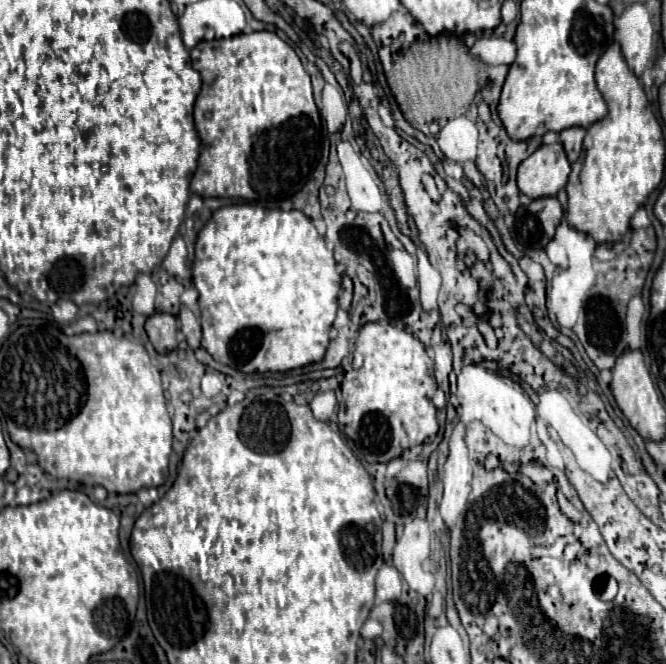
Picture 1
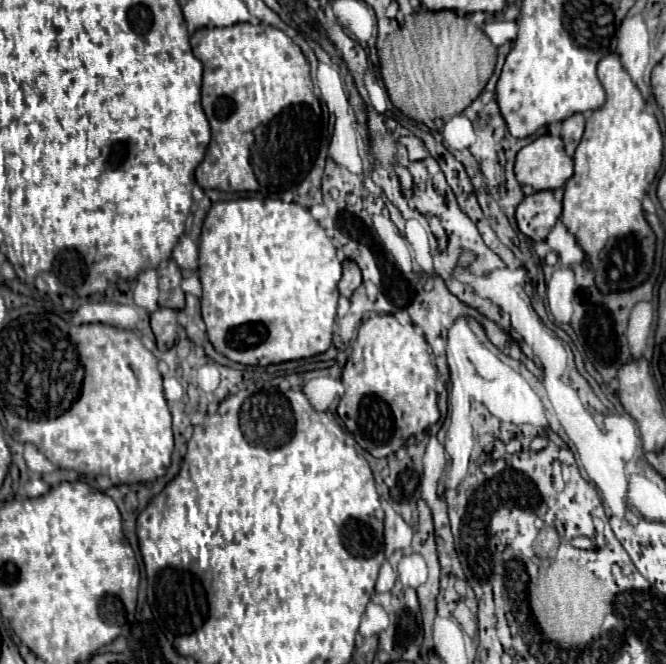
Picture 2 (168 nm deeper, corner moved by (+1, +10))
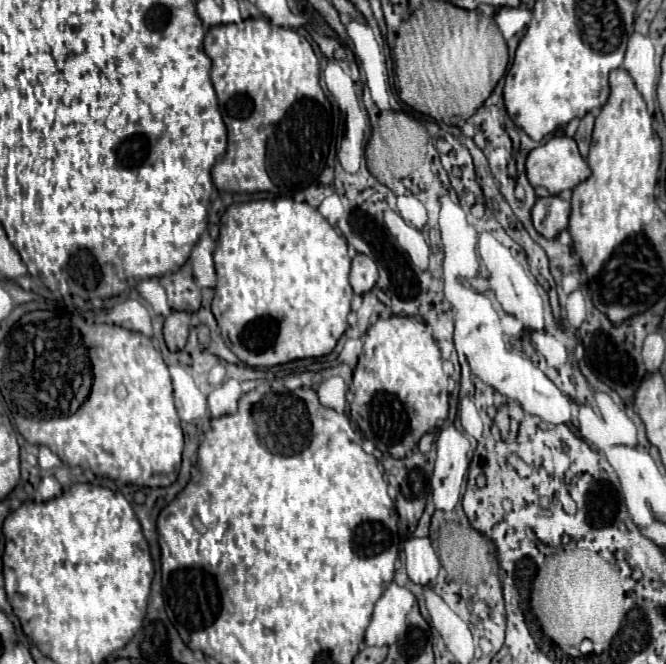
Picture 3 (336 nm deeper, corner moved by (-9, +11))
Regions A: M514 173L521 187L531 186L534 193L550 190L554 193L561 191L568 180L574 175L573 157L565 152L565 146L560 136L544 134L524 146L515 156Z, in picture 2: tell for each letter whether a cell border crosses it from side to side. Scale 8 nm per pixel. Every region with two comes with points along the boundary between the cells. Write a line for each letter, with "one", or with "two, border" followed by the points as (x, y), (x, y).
A: one

